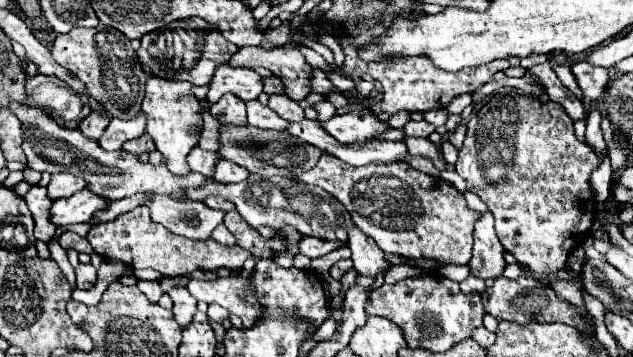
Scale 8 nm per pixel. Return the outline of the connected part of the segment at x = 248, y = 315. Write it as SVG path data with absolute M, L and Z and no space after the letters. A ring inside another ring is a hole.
M232 274L216 280L188 280L188 292L206 304L220 304L228 312L242 318L244 326L252 326L256 320L256 306L244 298L244 278Z

